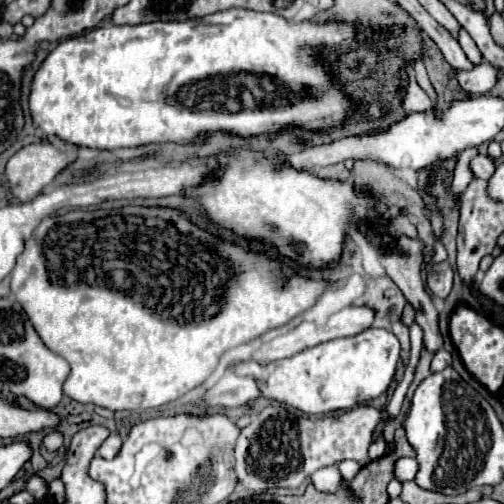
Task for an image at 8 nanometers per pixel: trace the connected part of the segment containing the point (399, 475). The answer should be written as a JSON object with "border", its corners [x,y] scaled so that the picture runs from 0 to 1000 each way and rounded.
{"border":[[[817,907],[790,911],[782,923],[782,946],[794,954],[817,954],[829,938],[829,915]]]}

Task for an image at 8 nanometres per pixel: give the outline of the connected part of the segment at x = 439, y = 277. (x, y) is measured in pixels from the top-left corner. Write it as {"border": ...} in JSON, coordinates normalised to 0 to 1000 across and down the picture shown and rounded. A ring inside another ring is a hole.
{"border":[[[885,518],[877,522],[865,522],[849,534],[849,573],[857,585],[873,589],[873,593],[885,593],[893,573],[897,573],[897,534]]]}

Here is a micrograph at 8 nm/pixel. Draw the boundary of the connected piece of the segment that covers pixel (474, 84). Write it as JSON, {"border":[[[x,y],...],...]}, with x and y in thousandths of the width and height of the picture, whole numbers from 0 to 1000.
{"border":[[[956,121],[952,129],[940,129],[937,141],[909,141],[905,157],[925,185],[960,188],[984,169],[988,145],[992,145],[992,137],[984,129]]]}

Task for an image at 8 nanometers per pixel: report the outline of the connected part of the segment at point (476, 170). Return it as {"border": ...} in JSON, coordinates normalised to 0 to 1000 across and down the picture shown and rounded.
{"border":[[[944,308],[933,319],[933,339],[948,355],[968,355],[980,343],[980,323],[976,323],[976,315],[968,308]]]}

